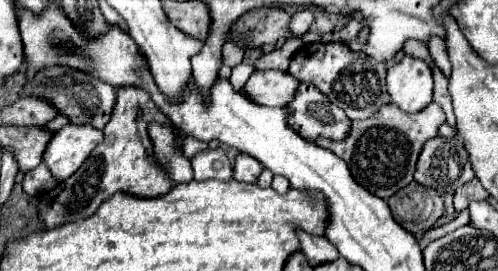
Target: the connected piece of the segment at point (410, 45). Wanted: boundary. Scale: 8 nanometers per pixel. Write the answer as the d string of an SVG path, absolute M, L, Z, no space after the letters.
M406 40L404 44L404 52L410 54L410 56L416 56L416 58L422 58L430 64L430 54L428 54L428 46L420 40Z

